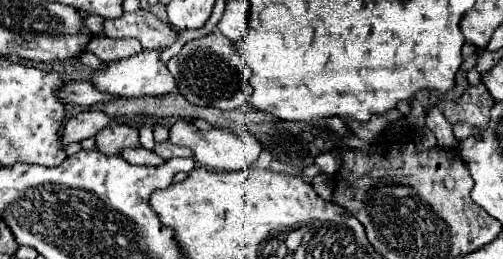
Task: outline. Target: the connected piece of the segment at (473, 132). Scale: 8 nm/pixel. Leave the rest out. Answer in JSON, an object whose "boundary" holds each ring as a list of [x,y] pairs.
{"boundary":[[[454,124],[454,136],[456,140],[464,140],[464,138],[474,138],[480,136],[476,128],[472,128],[470,124]]]}

